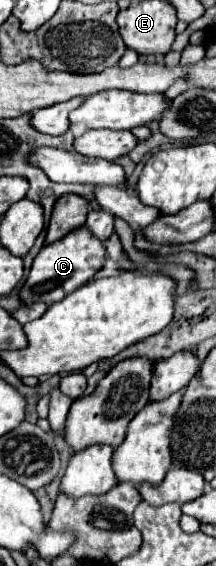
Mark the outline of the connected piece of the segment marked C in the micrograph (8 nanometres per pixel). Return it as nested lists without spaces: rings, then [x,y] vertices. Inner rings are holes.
[[[82,225],[74,231],[70,231],[66,237],[62,237],[56,243],[46,245],[34,259],[32,265],[32,273],[28,275],[24,287],[20,289],[20,299],[30,305],[36,301],[42,301],[46,305],[60,301],[62,297],[66,297],[68,293],[72,293],[74,289],[82,287],[84,283],[88,283],[106,263],[106,247],[104,243],[92,235],[92,231]]]

